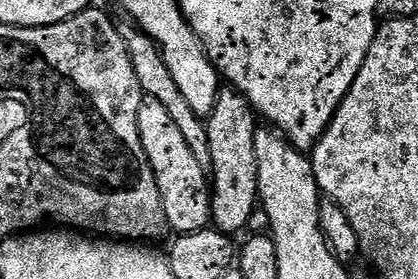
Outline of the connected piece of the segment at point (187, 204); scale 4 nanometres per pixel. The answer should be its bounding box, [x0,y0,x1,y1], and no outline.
[139,95,211,236]

